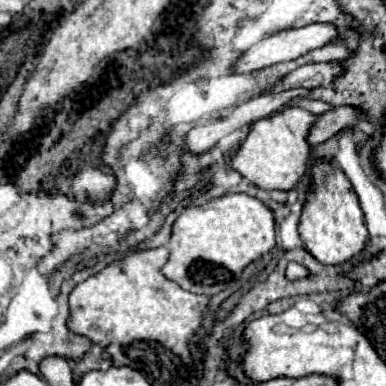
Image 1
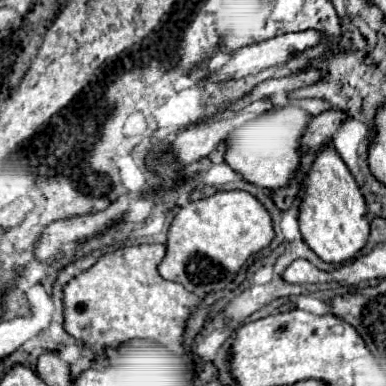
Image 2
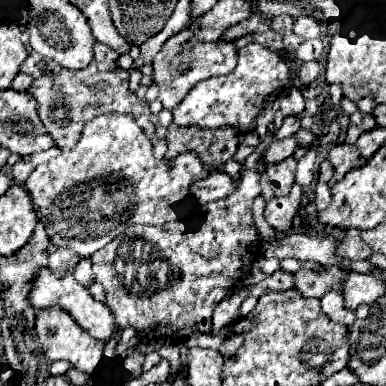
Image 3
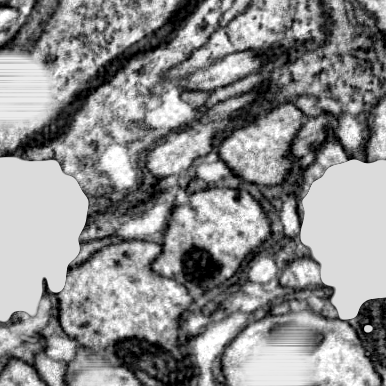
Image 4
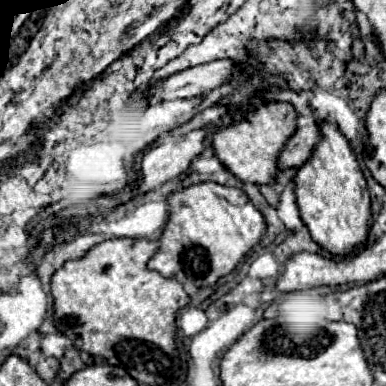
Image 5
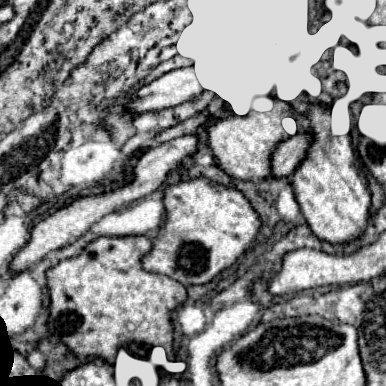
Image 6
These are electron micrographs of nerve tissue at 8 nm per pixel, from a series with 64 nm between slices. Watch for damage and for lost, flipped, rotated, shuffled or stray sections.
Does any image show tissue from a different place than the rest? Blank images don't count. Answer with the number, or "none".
3

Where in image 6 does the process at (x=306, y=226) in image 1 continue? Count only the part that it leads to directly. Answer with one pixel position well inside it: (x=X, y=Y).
(x=330, y=186)

